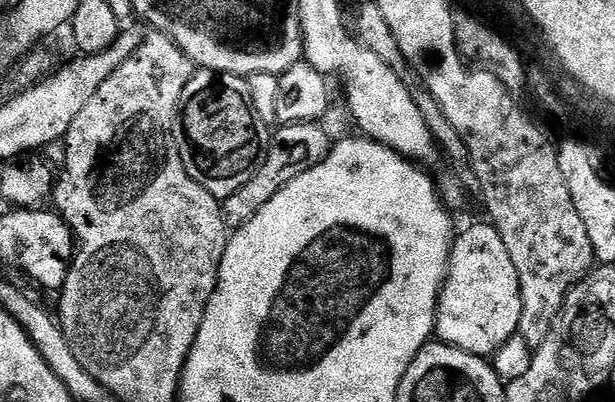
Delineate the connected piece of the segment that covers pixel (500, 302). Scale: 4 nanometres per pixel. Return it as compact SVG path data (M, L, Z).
M492 222L477 223L458 234L449 254L449 273L441 297L437 300L435 335L440 342L469 352L470 356L488 356L493 343L493 327L509 327L521 321L519 273L511 262L511 253Z

